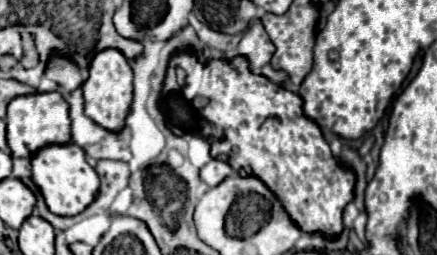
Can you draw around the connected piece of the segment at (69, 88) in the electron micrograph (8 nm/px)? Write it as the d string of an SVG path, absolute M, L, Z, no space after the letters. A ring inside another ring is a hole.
M50 58L50 66L46 68L46 78L58 82L64 92L74 92L84 84L84 74L80 74L80 68L74 66L74 62L66 62L66 58Z

